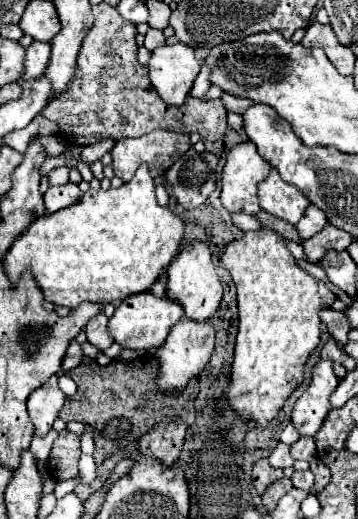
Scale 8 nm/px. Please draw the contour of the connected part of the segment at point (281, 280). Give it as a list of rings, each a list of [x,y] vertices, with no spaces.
[[[262,226],[232,240],[222,254],[222,264],[232,274],[238,290],[240,320],[232,382],[224,394],[240,416],[252,418],[260,426],[278,414],[292,390],[302,382],[306,358],[320,342],[320,310],[330,308],[338,298],[326,284],[298,266],[286,242],[276,230]]]

